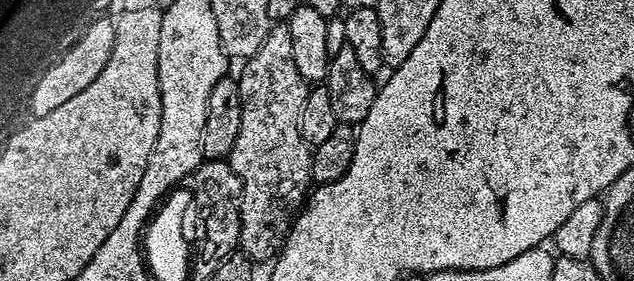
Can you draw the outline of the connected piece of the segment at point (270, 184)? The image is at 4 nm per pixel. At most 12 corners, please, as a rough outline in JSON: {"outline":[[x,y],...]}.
{"outline":[[276,23],[238,76],[239,252],[271,262],[310,193],[310,85]]}

